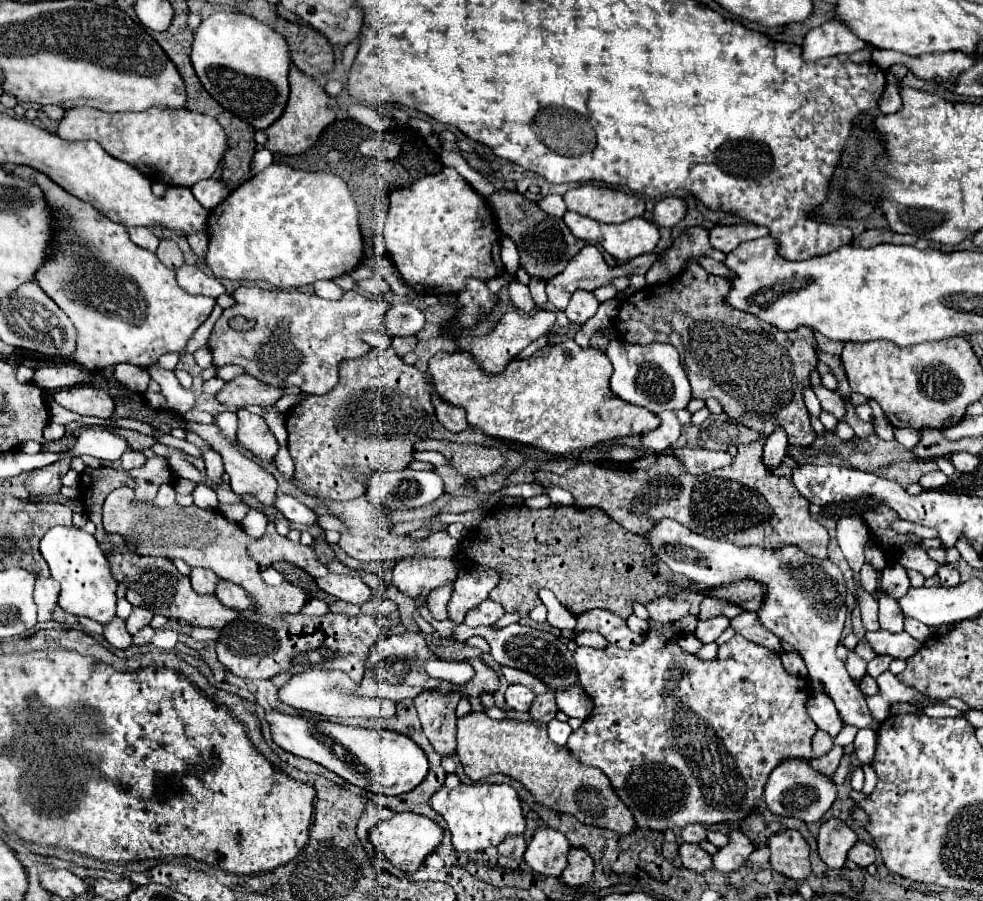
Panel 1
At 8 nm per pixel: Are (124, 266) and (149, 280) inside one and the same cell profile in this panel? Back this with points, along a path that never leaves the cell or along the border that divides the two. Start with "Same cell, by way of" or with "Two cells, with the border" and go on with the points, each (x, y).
Same cell, by way of (137, 269)

